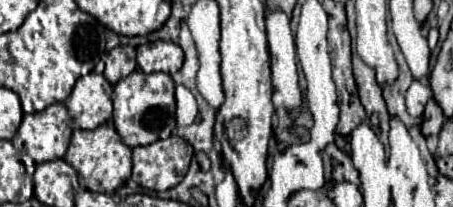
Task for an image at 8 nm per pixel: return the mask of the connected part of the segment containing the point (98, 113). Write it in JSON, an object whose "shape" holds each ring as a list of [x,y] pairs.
{"shape":[[[91,72],[87,76],[81,76],[71,96],[65,100],[65,106],[75,126],[91,130],[111,120],[113,116],[111,94],[113,86],[105,80],[103,74]]]}

